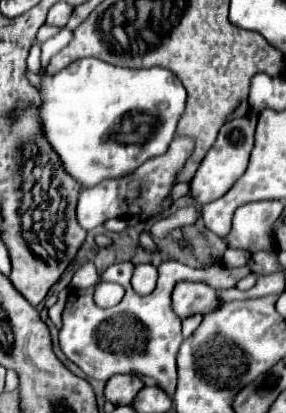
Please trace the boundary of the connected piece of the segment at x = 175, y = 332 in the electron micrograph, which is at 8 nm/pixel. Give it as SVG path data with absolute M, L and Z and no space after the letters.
M121 262L113 264L101 274L103 282L117 282L125 288L123 300L113 308L99 308L93 302L93 288L87 290L71 290L65 312L63 312L63 328L59 332L59 346L63 354L75 362L89 378L95 380L109 380L111 376L119 372L137 374L143 380L151 380L157 386L161 386L169 396L173 396L177 386L177 366L175 358L179 352L179 346L183 342L181 338L181 318L171 308L171 292L175 282L179 280L201 280L211 284L215 290L223 288L235 288L237 280L245 278L251 270L247 266L231 270L225 266L209 266L205 270L189 268L181 262L163 262L159 266L159 280L157 288L147 294L139 296L131 288L131 274L133 264Z

